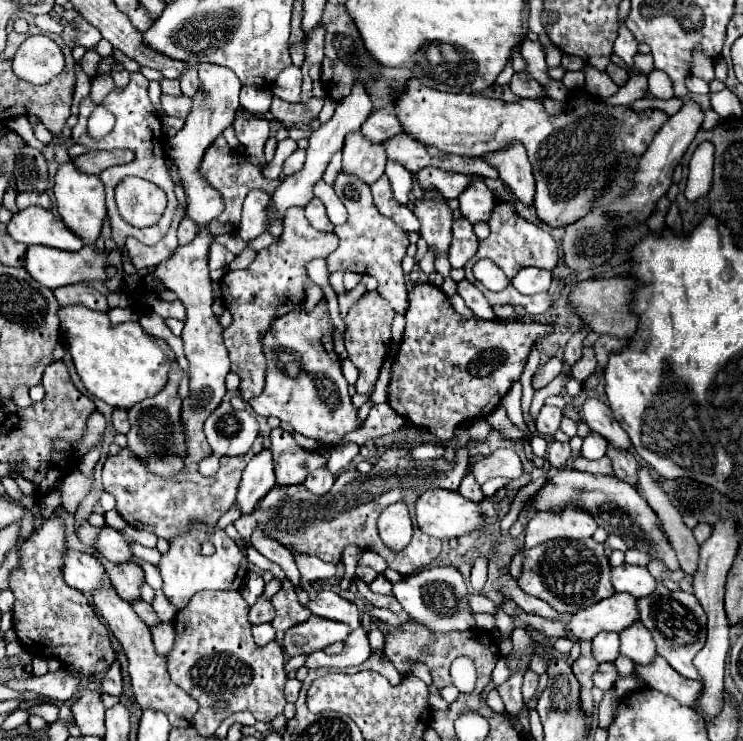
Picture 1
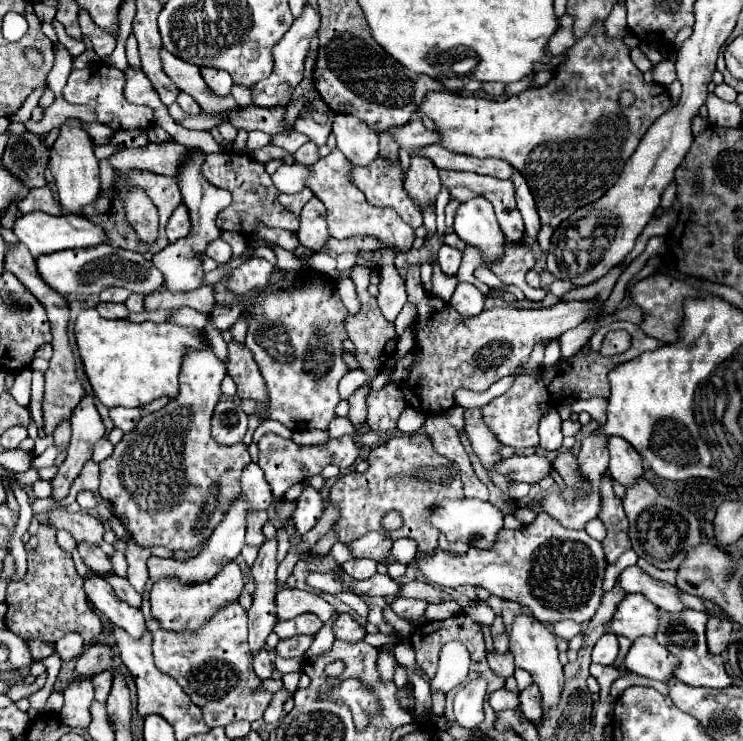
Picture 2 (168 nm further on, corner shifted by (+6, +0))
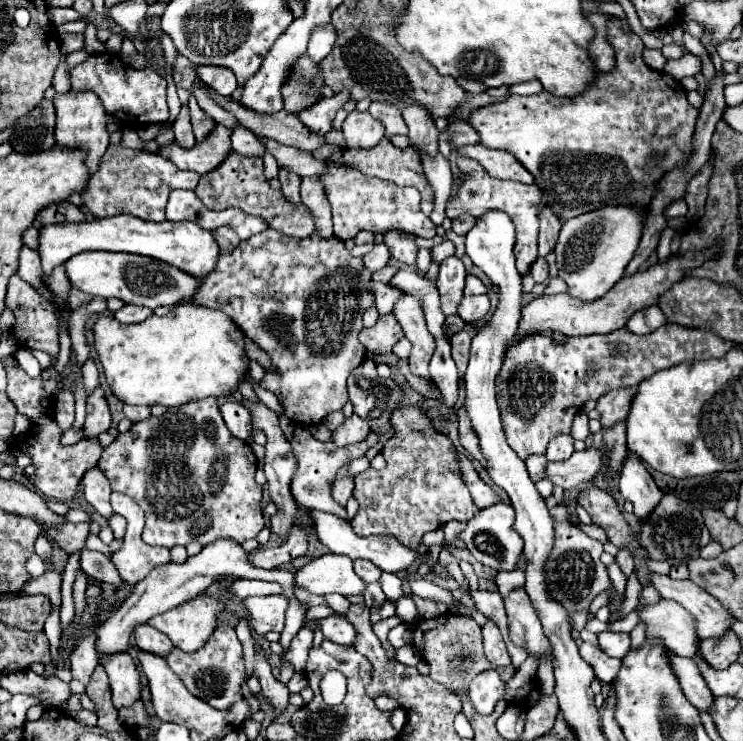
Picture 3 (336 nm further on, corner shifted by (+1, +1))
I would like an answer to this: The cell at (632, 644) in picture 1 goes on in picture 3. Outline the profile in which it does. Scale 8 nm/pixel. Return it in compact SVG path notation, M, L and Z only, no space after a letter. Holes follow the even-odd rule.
M668 655L674 673L678 675L680 687L686 695L686 699L700 711L708 713L708 707L712 707L712 699L714 695L708 691L708 685L704 683L700 669L696 665L694 659L686 659L686 657L678 657L678 655Z

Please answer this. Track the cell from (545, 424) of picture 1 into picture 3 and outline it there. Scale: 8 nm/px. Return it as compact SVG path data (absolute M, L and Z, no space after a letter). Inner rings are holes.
M558 435L556 439L550 441L546 459L548 459L548 461L564 461L564 459L568 459L572 453L574 453L572 437L570 437L570 435Z

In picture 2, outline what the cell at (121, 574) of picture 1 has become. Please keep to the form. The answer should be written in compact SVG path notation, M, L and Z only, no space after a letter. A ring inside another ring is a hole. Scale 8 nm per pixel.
M79 544L79 554L81 554L85 566L89 566L93 572L113 574L111 560L109 560L109 556L105 556L105 552L101 548L93 548L89 544Z

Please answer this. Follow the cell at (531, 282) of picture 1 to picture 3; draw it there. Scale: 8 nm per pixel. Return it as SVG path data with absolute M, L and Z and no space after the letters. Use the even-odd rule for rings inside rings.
M538 257L532 267L530 267L530 273L532 273L532 279L536 283L546 283L548 281L548 263L544 257Z

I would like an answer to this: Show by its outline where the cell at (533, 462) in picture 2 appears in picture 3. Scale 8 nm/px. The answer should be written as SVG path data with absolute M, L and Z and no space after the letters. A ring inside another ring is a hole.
M590 447L586 451L576 451L568 461L548 463L546 475L554 485L562 487L564 491L572 491L582 483L590 483L598 475L602 465L604 453L600 449Z

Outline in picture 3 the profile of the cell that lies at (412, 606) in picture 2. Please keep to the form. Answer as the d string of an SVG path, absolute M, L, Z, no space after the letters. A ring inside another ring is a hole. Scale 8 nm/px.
M412 579L412 581L408 581L408 583L410 583L412 593L414 593L414 595L420 595L420 597L424 597L424 599L440 599L440 601L444 601L446 605L450 605L450 603L454 601L450 591L438 587L438 585L432 583L430 579Z

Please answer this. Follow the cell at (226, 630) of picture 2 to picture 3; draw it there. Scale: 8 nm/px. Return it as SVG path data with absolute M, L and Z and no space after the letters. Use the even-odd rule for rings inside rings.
M220 625L210 639L206 641L206 645L194 653L184 653L180 649L174 649L168 657L166 657L168 667L184 681L186 689L210 703L214 709L228 709L232 703L242 699L242 691L240 691L240 683L246 681L246 671L244 671L244 659L242 659L242 645L236 637L236 631L232 625Z

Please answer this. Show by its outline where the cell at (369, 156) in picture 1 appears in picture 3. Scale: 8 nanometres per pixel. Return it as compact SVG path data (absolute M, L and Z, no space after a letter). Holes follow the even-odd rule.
M352 111L342 123L342 133L350 149L370 149L382 141L384 125L368 111Z

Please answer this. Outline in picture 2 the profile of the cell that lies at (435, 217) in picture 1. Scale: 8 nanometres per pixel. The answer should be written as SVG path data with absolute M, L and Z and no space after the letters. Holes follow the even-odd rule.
M411 154L411 168L405 178L405 190L409 192L411 200L419 204L419 210L425 212L427 208L435 208L437 194L441 190L439 170L431 166L429 160Z

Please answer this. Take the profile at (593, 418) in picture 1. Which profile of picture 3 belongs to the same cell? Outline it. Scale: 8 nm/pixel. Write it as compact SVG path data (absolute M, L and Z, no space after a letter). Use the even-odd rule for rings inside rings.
M628 453L628 459L624 461L618 487L622 497L626 501L632 501L636 519L644 519L644 515L648 515L648 511L652 511L652 507L656 507L664 495L656 487L644 463L634 453Z

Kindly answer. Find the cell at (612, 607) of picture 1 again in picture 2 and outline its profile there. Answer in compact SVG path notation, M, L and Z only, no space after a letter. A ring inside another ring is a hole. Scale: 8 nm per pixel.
M627 594L621 602L619 608L615 610L615 616L607 622L607 632L617 634L617 636L625 636L629 640L635 640L639 636L655 636L657 632L657 624L659 624L659 616L657 616L657 606L651 604L645 596L641 594Z

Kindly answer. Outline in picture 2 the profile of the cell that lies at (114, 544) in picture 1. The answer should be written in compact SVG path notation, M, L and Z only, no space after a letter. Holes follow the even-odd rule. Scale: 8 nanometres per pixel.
M55 510L55 512L43 512L37 514L39 522L49 522L57 530L67 530L73 534L75 542L87 542L91 546L99 546L103 542L103 522L91 514L85 512L67 512L67 510Z

